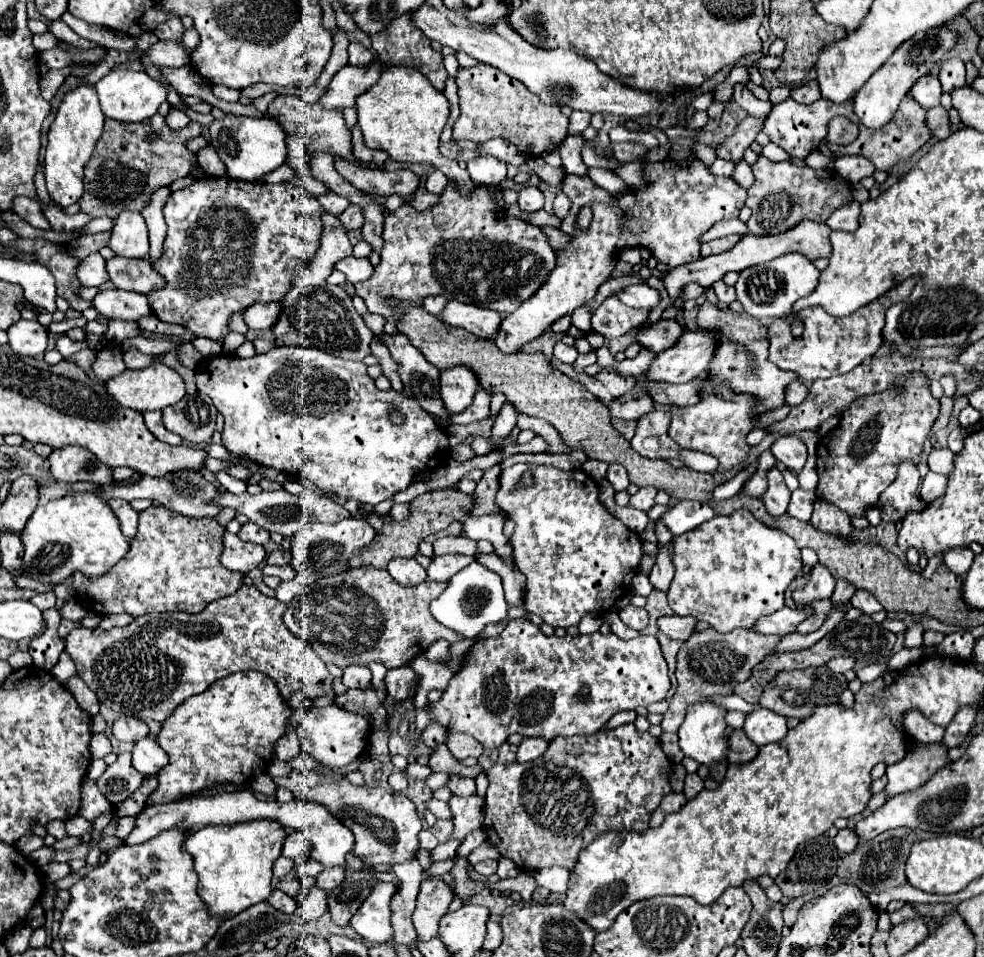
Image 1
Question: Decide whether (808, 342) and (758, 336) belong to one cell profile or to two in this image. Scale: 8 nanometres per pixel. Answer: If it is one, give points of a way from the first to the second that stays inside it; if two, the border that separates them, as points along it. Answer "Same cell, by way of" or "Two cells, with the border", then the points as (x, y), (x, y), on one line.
Two cells, with the border (767, 323), (768, 332), (770, 335), (770, 362), (778, 366), (778, 368), (785, 369), (785, 371), (796, 372), (800, 380)

